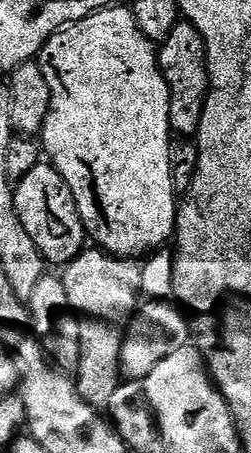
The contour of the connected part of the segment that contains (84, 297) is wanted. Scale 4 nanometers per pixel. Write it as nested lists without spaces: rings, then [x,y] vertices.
[[[87,248],[64,267],[60,277],[64,292],[68,292],[68,304],[79,317],[78,394],[89,406],[102,412],[109,407],[122,378],[120,352],[126,329],[140,305],[142,267],[133,258],[117,258],[104,250]]]

